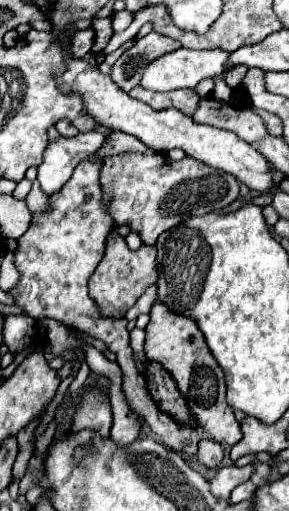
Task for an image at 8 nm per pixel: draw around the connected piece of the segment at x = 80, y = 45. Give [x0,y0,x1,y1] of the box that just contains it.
[68,28,94,58]

